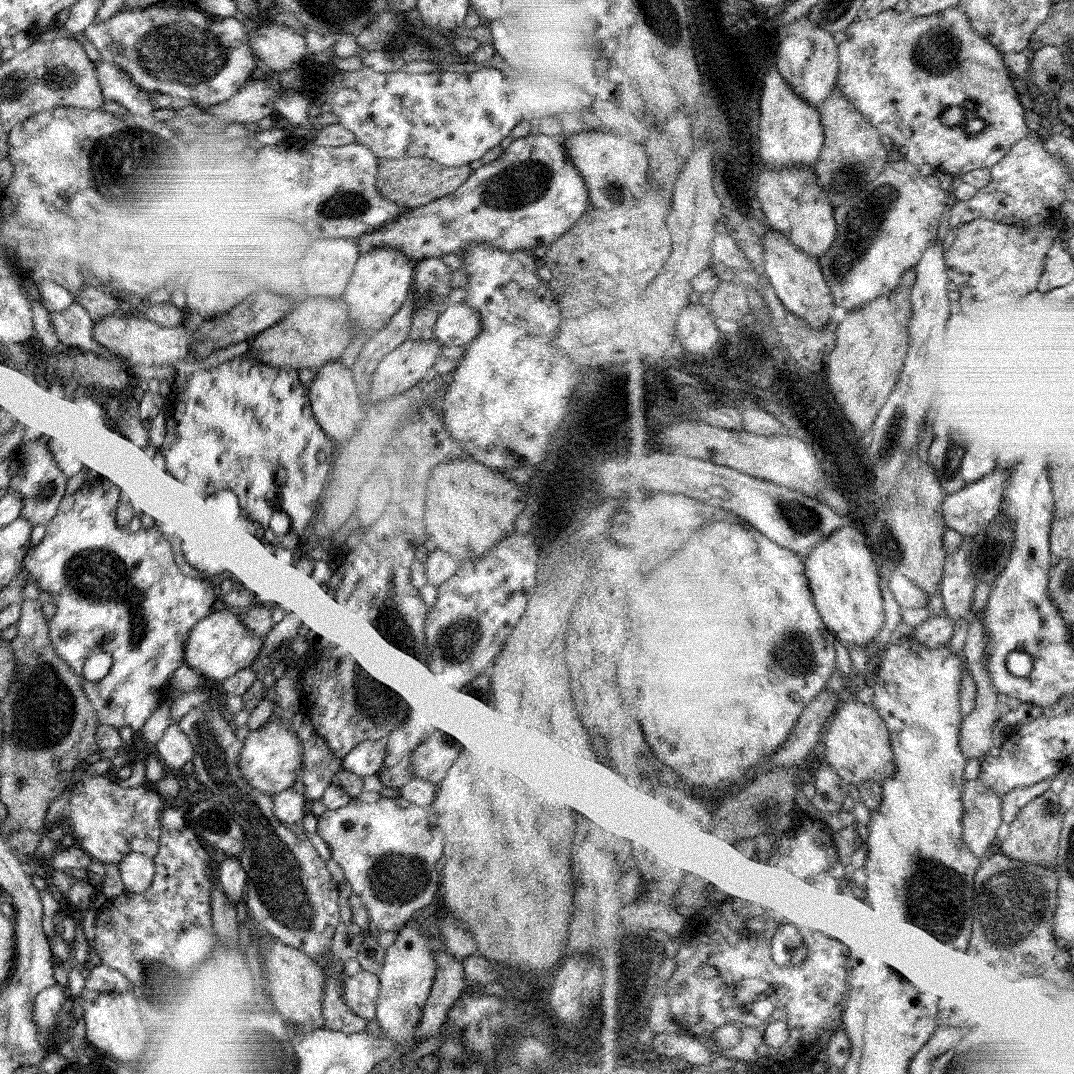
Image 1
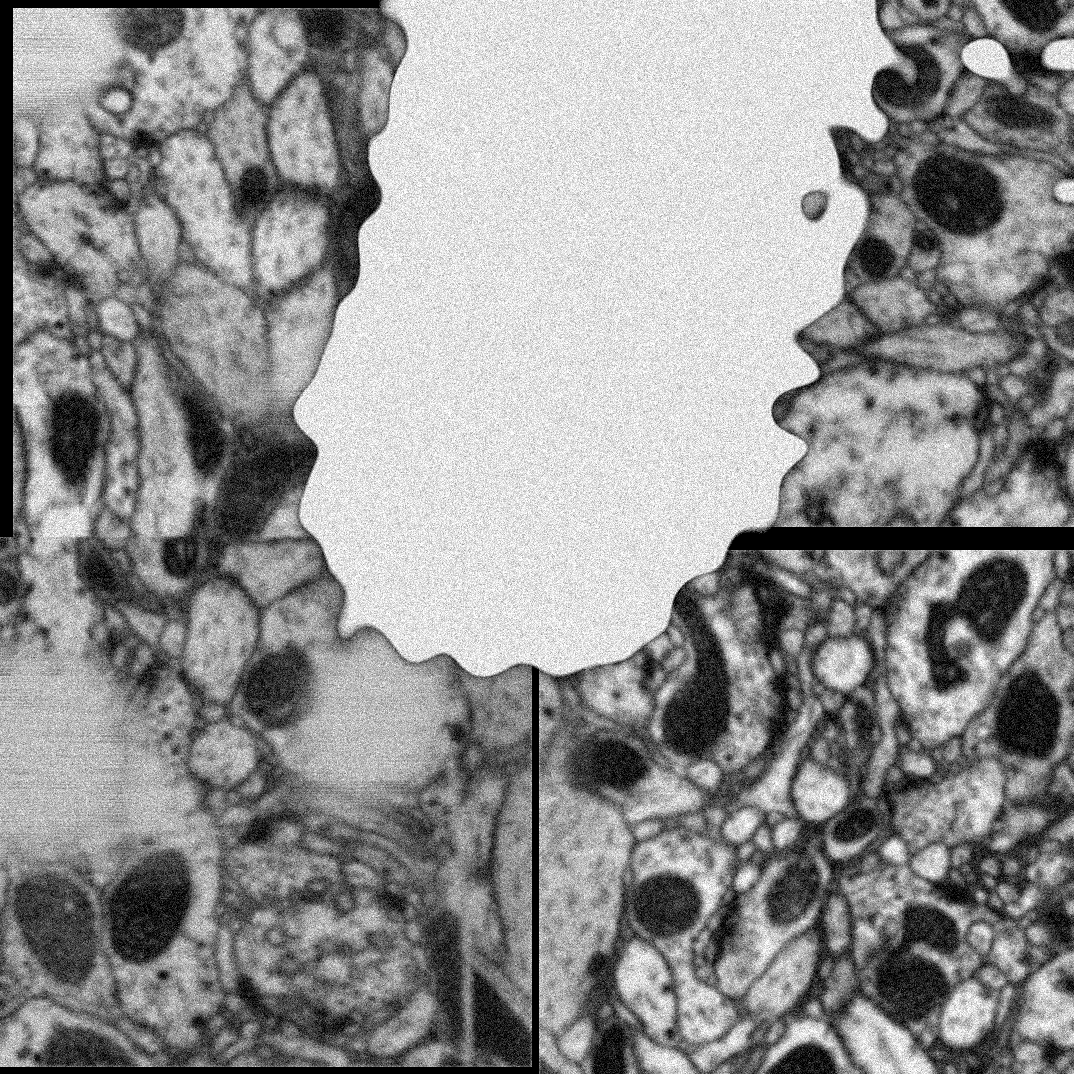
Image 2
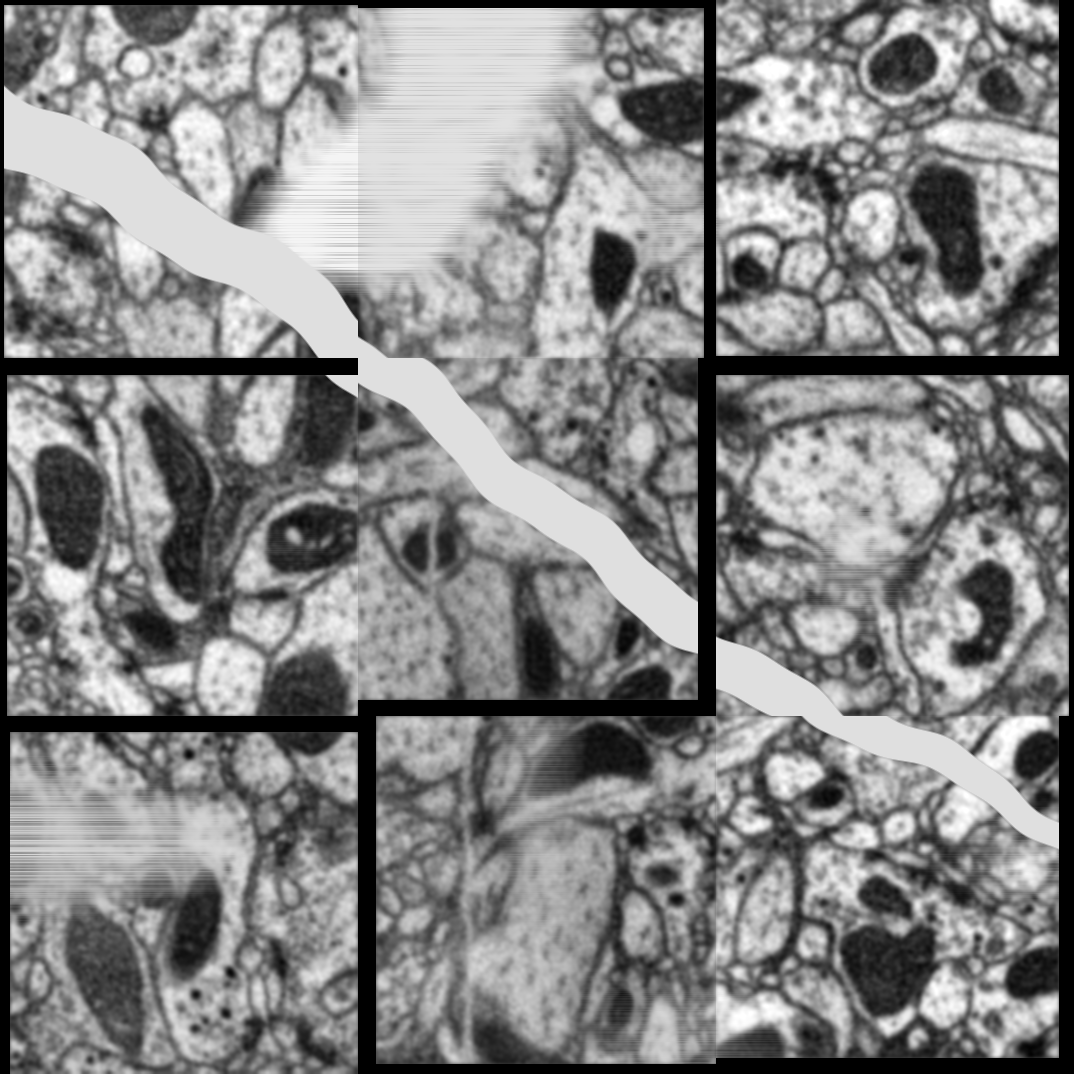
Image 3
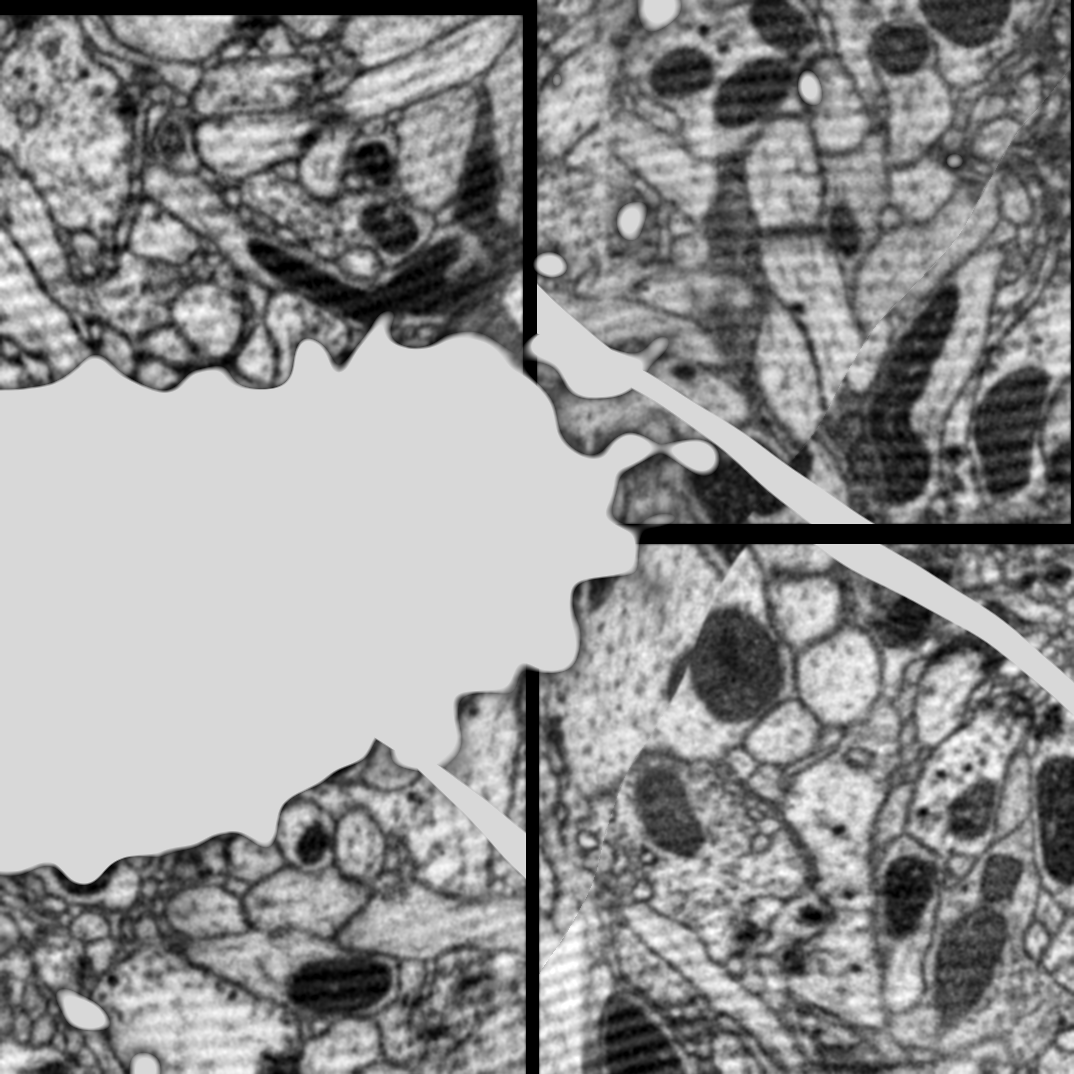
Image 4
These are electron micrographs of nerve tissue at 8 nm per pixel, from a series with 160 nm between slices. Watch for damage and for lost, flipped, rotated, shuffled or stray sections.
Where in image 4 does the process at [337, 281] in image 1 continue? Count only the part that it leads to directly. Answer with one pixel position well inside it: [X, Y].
[305, 833]

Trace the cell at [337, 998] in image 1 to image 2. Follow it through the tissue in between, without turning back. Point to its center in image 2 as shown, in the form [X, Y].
[707, 1057]

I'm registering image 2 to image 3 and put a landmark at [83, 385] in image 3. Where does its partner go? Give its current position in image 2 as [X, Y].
[96, 311]

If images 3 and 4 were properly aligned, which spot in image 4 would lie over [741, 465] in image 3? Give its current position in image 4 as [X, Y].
[322, 1035]

